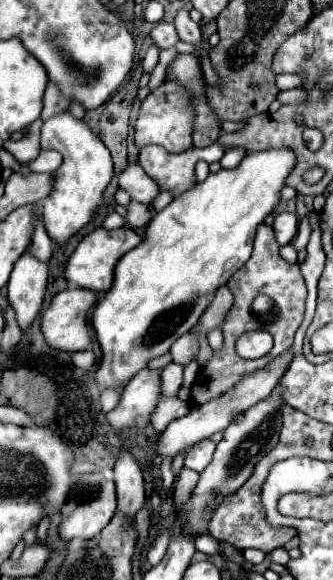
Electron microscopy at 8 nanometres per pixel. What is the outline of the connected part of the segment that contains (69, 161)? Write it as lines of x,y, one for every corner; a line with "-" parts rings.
63,110
43,122
41,146
57,150
63,156
63,164
53,172
53,190
41,202
41,214
49,236
63,244
77,230
81,230
99,208
103,192
113,178
113,162
99,136
93,134
89,126
75,118
69,110

